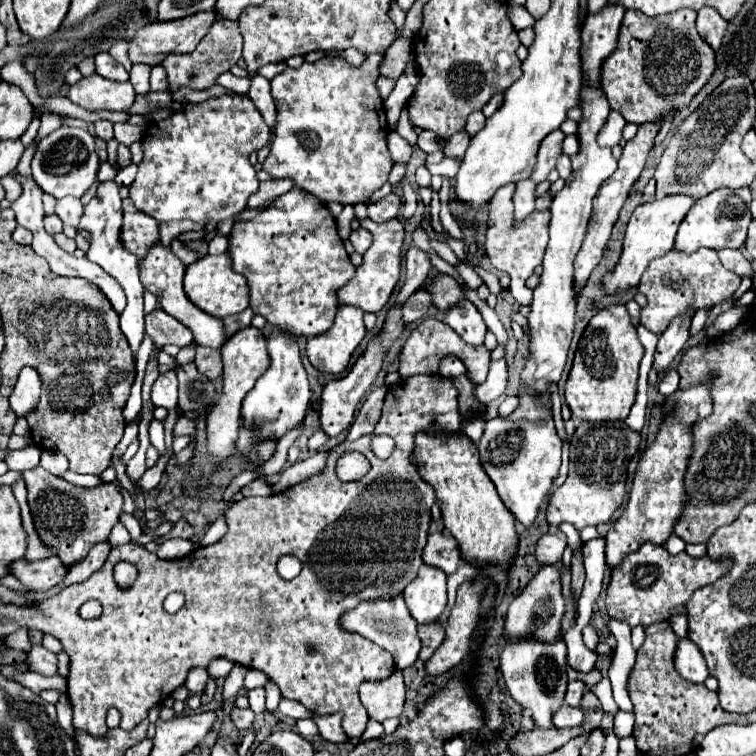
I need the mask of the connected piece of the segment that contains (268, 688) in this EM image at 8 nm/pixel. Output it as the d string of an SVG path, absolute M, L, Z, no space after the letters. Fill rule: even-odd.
M267 682L265 684L265 692L267 692L267 710L275 710L279 700L281 700L281 692L277 688L277 684L273 682Z

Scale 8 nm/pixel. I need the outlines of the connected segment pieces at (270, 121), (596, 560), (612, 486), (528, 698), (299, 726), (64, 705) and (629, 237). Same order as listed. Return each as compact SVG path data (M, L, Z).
M253 76L251 80L251 88L249 88L249 98L253 100L253 104L257 106L257 110L261 112L263 120L267 122L267 126L273 130L277 120L275 120L275 104L273 104L273 96L271 96L271 88L269 88L269 80L263 76Z
M597 536L583 544L583 564L587 570L585 586L579 598L579 618L575 628L583 630L583 626L591 620L593 606L599 598L603 576L605 576L605 536Z
M623 420L613 422L581 422L571 438L569 474L563 486L559 486L547 506L547 522L551 528L563 522L573 524L577 530L585 526L597 526L607 522L613 512L623 504L627 464L639 450L641 436L631 430Z
M563 638L555 644L537 644L535 640L517 640L509 644L503 640L501 672L513 700L531 712L531 718L541 728L553 728L553 712L563 706L567 690L567 646Z
M313 718L297 720L297 722L295 722L295 730L297 730L303 738L313 738L313 736L319 734L319 728L317 728L317 724L313 722Z
M61 694L59 702L57 702L55 706L57 706L57 718L59 718L61 728L63 728L69 736L73 736L73 734L71 734L71 730L73 730L73 724L71 724L71 718L73 718L73 706L71 706L69 696L67 696L67 694Z
M665 196L661 200L653 200L653 202L647 202L647 204L641 204L635 208L635 212L631 214L629 224L627 224L621 260L615 266L615 270L611 270L603 276L603 284L609 294L613 294L615 290L627 290L631 286L637 286L647 264L655 258L665 256L665 252L669 252L673 248L677 228L693 204L695 204L695 200L691 196Z

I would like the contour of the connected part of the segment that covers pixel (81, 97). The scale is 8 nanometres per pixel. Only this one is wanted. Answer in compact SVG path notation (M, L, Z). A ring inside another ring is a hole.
M99 74L81 78L69 90L71 102L85 110L129 110L135 96L131 82L113 82Z

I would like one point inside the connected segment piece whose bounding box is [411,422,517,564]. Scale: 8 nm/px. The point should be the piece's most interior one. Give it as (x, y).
(484, 529)

